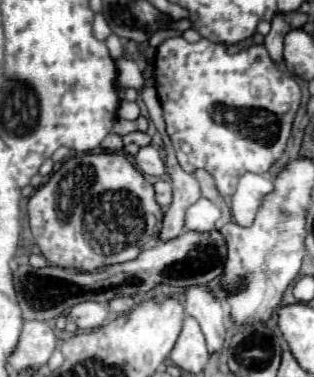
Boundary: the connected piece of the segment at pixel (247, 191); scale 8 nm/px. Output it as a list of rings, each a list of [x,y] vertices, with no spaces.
[[[248,172],[240,178],[240,184],[232,196],[232,216],[240,226],[250,226],[254,222],[260,200],[272,190],[272,182],[262,176]]]

